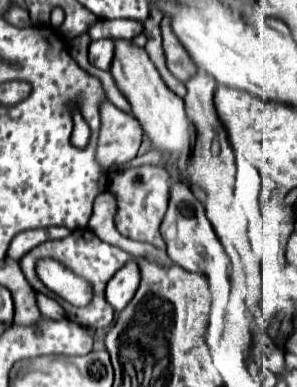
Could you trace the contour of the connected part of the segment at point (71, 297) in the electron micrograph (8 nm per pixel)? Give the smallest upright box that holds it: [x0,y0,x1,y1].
[37,260,91,306]

